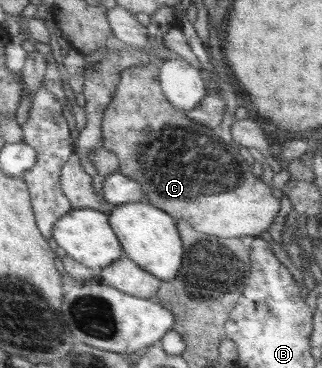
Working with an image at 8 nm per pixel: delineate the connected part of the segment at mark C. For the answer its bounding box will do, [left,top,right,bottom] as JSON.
[101,59,280,238]

